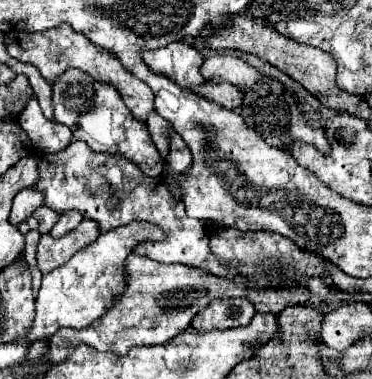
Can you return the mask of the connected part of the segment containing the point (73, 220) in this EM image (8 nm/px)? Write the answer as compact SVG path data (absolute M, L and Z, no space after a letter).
M67 211L59 217L59 221L55 223L55 227L51 229L51 237L63 237L67 235L71 229L75 229L79 223L83 221L83 215L79 215L79 211Z

